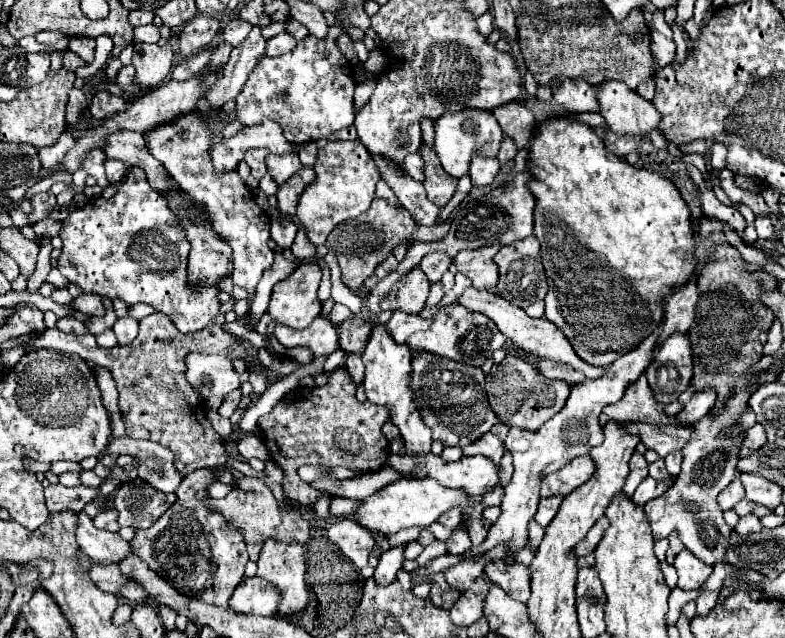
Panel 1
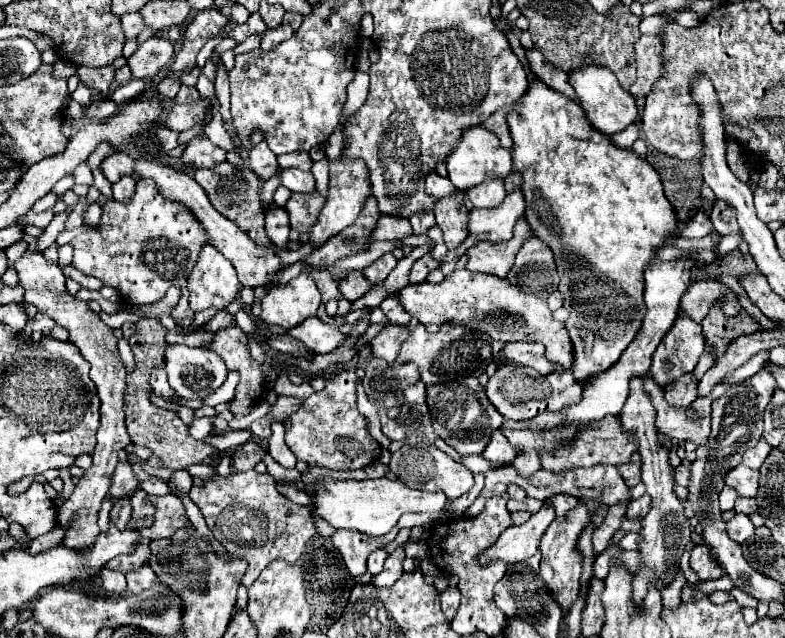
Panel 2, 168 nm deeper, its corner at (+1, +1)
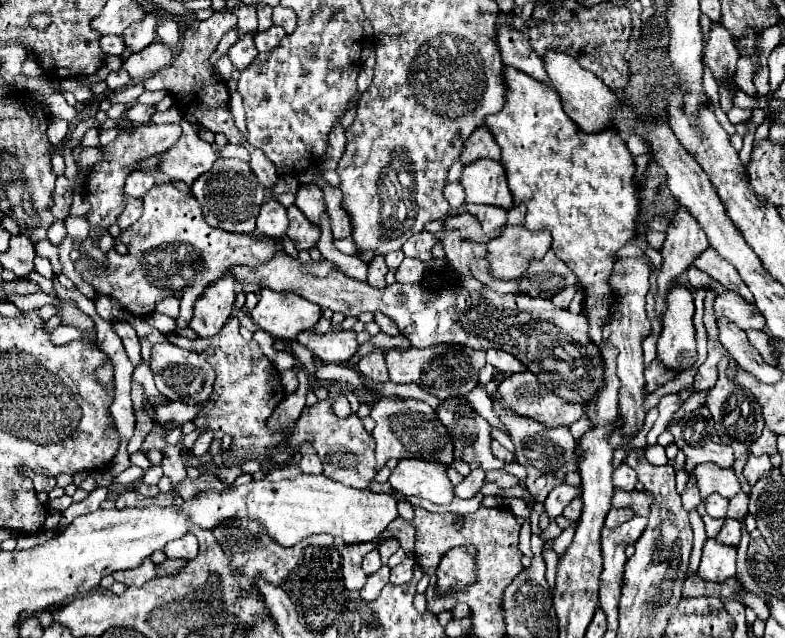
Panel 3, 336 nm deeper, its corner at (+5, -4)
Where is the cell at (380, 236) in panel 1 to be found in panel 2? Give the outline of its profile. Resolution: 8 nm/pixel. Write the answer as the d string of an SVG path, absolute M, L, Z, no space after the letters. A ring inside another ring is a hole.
M366 198L362 212L358 214L356 222L346 230L338 232L336 236L328 238L314 254L310 254L304 262L312 266L332 266L336 260L364 252L370 246L370 232L378 222L378 204L374 198Z

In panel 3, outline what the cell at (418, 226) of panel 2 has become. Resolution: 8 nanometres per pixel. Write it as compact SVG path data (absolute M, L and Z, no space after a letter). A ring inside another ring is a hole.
M420 231L418 235L412 235L404 245L402 251L406 257L416 257L420 261L430 261L432 259L432 245L436 243L436 235L430 231Z

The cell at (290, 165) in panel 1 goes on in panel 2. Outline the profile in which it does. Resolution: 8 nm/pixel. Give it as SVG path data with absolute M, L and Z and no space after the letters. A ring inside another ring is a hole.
M288 168L288 170L278 170L282 186L286 186L292 192L316 192L316 180L310 172Z

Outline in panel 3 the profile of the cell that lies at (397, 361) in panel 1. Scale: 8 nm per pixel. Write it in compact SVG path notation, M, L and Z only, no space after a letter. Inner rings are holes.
M382 397L372 403L372 419L376 421L376 427L372 431L372 437L376 441L376 470L381 469L390 457L404 459L426 459L426 461L440 461L440 463L452 463L454 461L454 447L446 433L446 427L436 419L434 409L418 399L404 399L404 397Z

